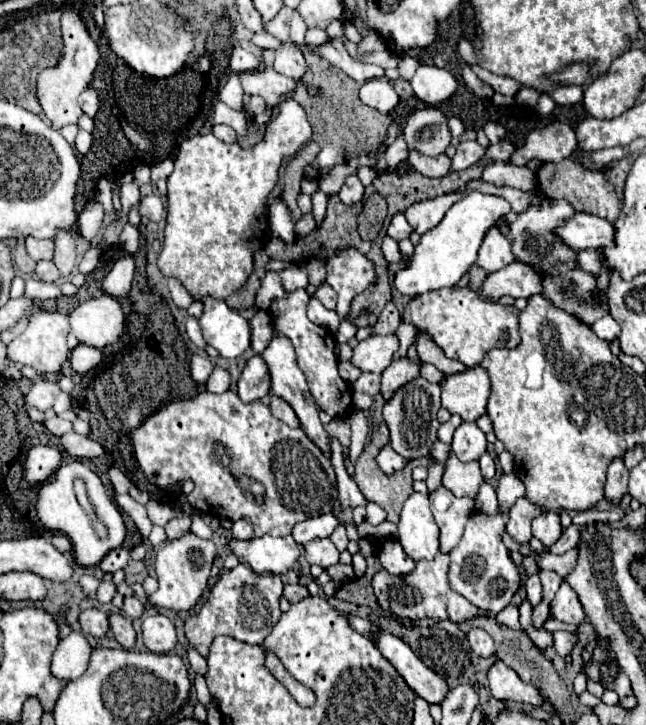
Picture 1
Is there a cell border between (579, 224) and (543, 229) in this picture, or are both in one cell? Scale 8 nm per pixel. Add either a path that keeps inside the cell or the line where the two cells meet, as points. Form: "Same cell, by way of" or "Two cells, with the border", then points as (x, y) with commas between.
Two cells, with the border (575, 251), (566, 244), (563, 244), (555, 236), (554, 229), (559, 224), (562, 224), (563, 220), (574, 216), (576, 213)

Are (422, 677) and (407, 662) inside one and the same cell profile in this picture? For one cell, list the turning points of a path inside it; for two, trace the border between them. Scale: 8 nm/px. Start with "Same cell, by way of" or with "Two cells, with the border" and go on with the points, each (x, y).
Same cell, by way of (418, 668)

